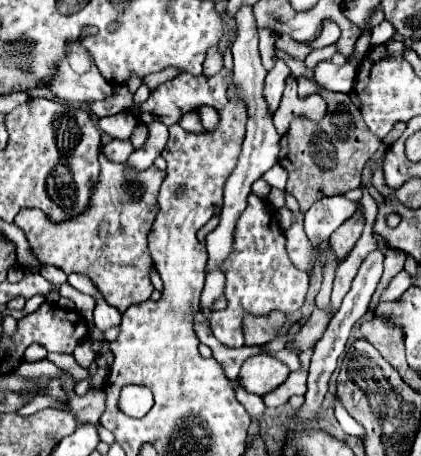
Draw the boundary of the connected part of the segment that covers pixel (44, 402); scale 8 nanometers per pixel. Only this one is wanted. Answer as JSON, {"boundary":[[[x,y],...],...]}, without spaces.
{"boundary":[[[36,396],[34,397],[31,403],[28,403],[27,405],[19,409],[17,413],[21,416],[29,416],[38,412],[39,410],[43,410],[46,408],[57,408],[67,410],[69,406],[67,402],[61,402],[51,397]]]}

